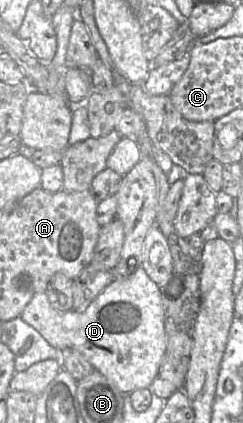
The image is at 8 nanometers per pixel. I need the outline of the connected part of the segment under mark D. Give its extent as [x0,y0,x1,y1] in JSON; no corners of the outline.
[20,267,166,394]

